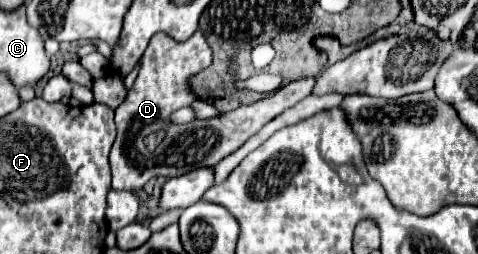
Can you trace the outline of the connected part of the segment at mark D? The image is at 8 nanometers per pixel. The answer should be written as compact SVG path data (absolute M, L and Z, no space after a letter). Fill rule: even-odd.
M196 31L188 41L172 41L172 37L168 37L166 33L156 33L156 37L150 39L148 49L142 55L142 67L140 73L126 97L126 101L116 109L116 127L118 127L118 137L114 141L114 147L110 151L110 165L112 165L112 189L124 189L124 191L138 191L142 189L152 177L178 177L184 175L192 169L198 167L212 167L216 163L220 163L224 157L228 157L230 153L234 153L236 149L240 149L240 145L244 145L252 135L258 133L260 127L264 127L268 121L272 121L274 117L278 117L280 113L284 113L284 109L290 109L292 105L300 103L304 97L308 97L312 93L314 87L314 79L300 79L294 83L284 85L282 89L278 89L272 97L266 97L254 105L246 105L240 107L232 113L222 113L220 117L208 119L208 121L196 121L196 123L188 123L188 125L176 125L172 123L172 113L189 107L196 97L191 90L190 77L204 71L208 65L212 63L212 49L204 37L204 33ZM156 131L164 131L166 137L164 141L156 147L156 151L150 155L150 151L144 145L144 135L156 133Z

